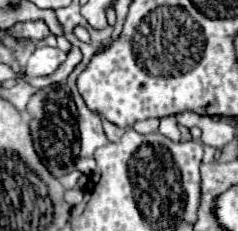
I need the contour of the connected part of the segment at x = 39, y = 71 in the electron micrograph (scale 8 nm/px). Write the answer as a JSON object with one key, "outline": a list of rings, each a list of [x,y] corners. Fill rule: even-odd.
{"outline":[[[37,48],[29,62],[27,62],[27,74],[29,76],[49,76],[53,74],[61,64],[65,62],[65,52],[59,48]]]}

